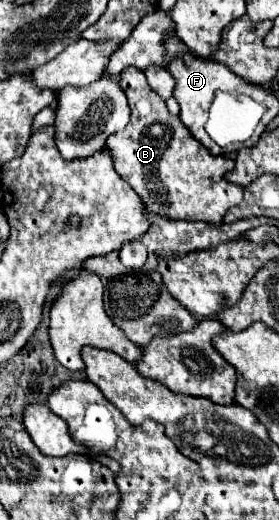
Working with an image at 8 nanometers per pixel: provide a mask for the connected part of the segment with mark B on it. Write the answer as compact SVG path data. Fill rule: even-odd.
M127 67L121 73L119 85L131 107L131 121L123 131L117 131L107 139L115 171L133 187L133 191L137 191L151 213L175 221L221 225L227 209L243 199L243 187L223 179L223 175L233 169L235 161L213 155L209 149L201 147L201 143L189 135L189 129L181 119L169 115L165 101L151 91L143 71Z

